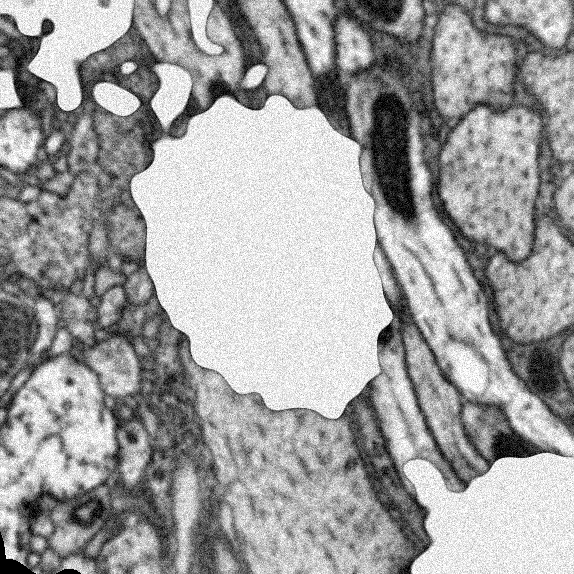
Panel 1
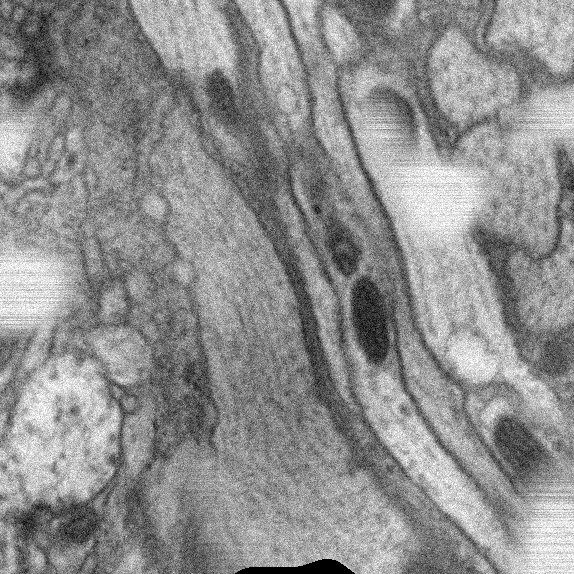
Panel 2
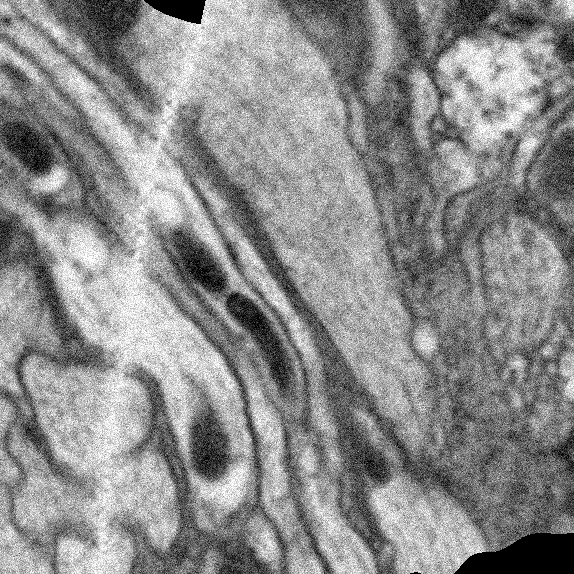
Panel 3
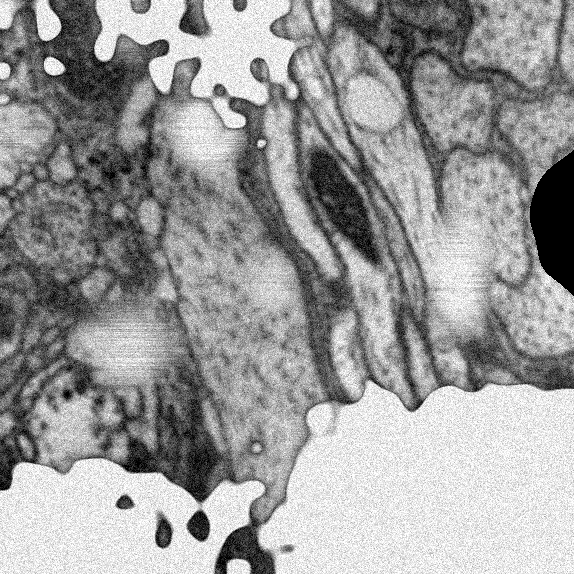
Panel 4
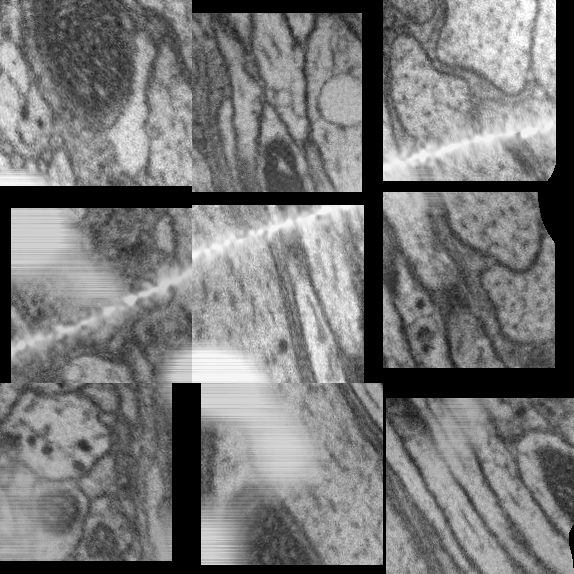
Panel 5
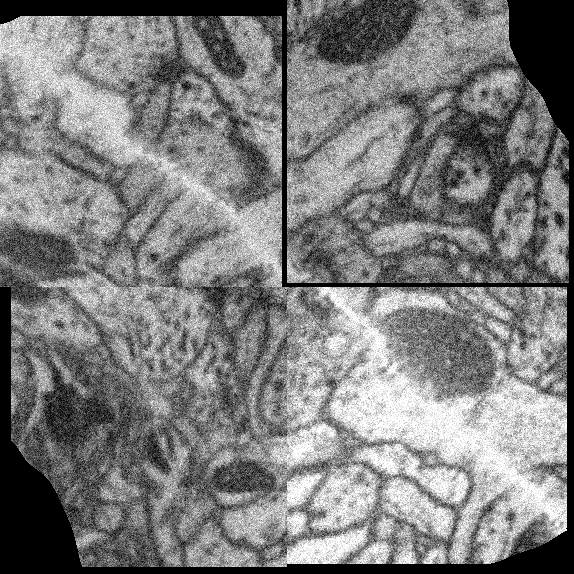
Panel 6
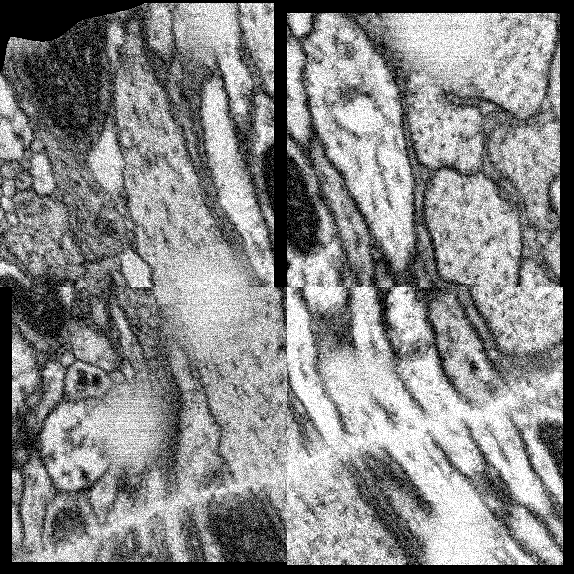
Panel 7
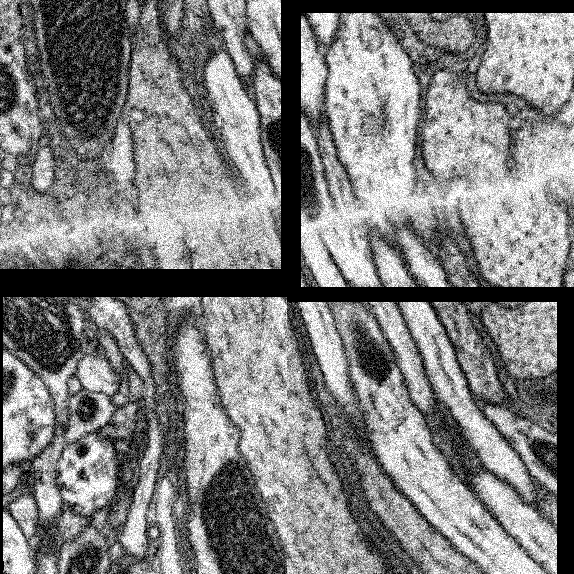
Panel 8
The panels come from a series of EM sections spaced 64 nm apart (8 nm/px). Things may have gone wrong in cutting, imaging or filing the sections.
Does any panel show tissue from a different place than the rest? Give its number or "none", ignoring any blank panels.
6

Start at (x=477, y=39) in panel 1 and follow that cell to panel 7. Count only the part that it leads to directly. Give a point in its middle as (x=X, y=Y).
(x=444, y=135)

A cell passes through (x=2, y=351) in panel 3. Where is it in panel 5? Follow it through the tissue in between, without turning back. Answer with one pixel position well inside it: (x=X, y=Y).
(x=538, y=307)

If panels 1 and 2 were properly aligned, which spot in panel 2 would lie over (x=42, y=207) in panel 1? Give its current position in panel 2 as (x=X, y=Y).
(x=28, y=205)

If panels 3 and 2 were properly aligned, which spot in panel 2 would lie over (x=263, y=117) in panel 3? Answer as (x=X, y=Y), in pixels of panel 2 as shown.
(x=284, y=454)

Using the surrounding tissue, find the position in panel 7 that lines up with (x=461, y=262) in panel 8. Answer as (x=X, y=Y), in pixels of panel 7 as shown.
(x=421, y=264)

